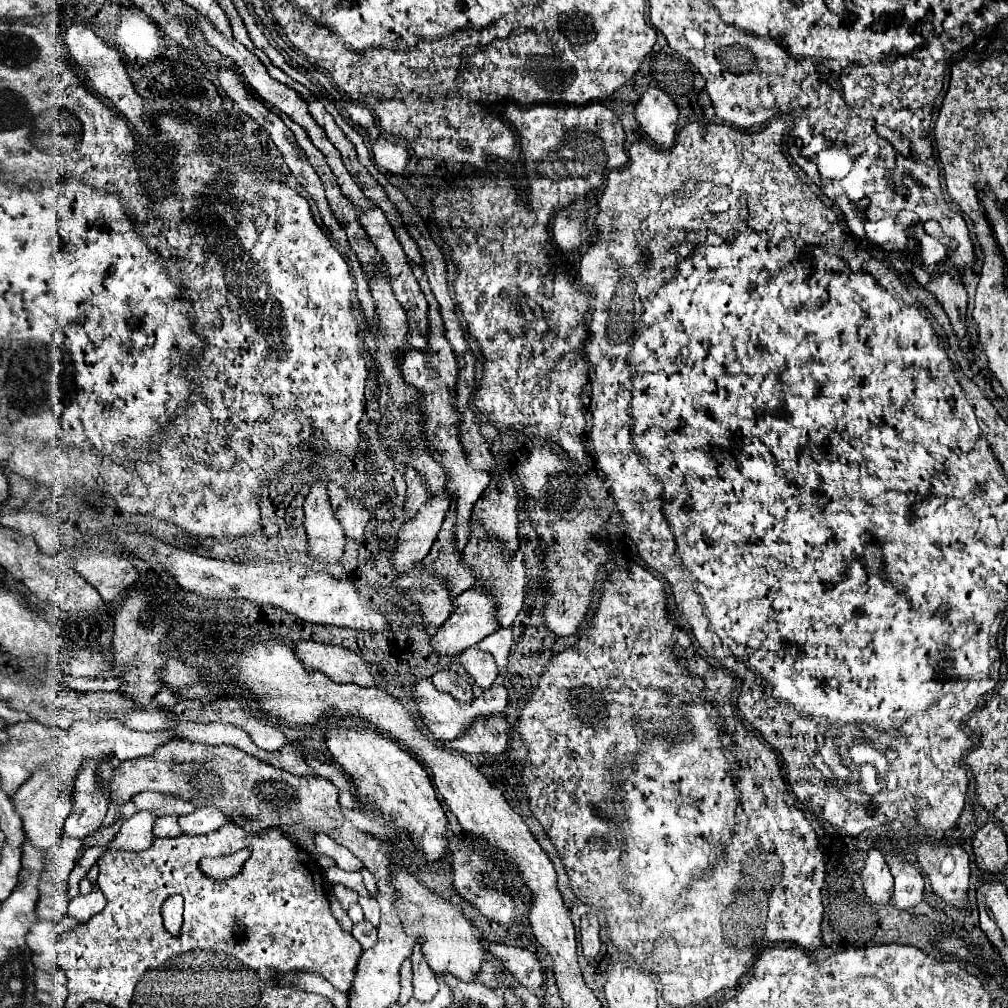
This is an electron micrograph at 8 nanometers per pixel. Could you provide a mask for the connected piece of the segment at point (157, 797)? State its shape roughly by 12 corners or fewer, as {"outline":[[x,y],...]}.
{"outline":[[141,792],[133,796],[139,810],[157,816],[191,814],[193,802],[173,794]]}

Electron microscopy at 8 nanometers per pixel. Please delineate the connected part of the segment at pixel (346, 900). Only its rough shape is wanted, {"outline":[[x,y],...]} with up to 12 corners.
{"outline":[[335,884],[335,896],[347,908],[347,904],[357,900],[357,892]]}

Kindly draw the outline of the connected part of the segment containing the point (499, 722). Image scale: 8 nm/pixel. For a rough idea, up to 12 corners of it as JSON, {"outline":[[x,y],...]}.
{"outline":[[503,716],[479,718],[445,746],[467,754],[503,754],[511,726]]}

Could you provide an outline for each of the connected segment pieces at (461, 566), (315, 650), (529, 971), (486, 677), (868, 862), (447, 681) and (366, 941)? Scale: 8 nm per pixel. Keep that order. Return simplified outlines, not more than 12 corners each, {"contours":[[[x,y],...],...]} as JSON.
{"contours":[[[449,508],[441,532],[423,558],[427,570],[447,578],[451,596],[473,588],[475,574],[461,562]],[[297,642],[307,670],[333,682],[375,686],[367,662],[349,648]],[[491,944],[509,972],[529,990],[543,984],[539,958],[523,948]],[[469,648],[459,662],[483,690],[499,676],[489,652]],[[871,848],[861,882],[875,904],[889,902],[893,876],[885,858]],[[455,670],[431,676],[437,690],[459,702],[473,698],[471,682]],[[367,920],[351,934],[363,950],[375,946],[377,928]]]}

